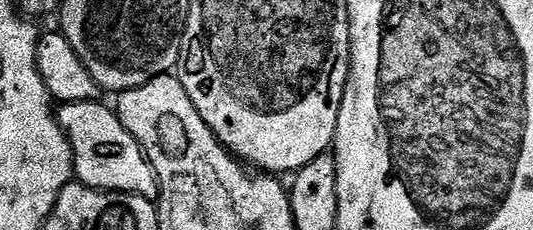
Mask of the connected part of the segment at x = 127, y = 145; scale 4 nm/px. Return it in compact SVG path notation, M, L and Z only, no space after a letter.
M103 101L65 103L58 108L61 129L71 142L75 158L74 178L98 191L124 191L155 201L159 197L159 182L153 165L137 145L137 141L121 125L119 116Z

